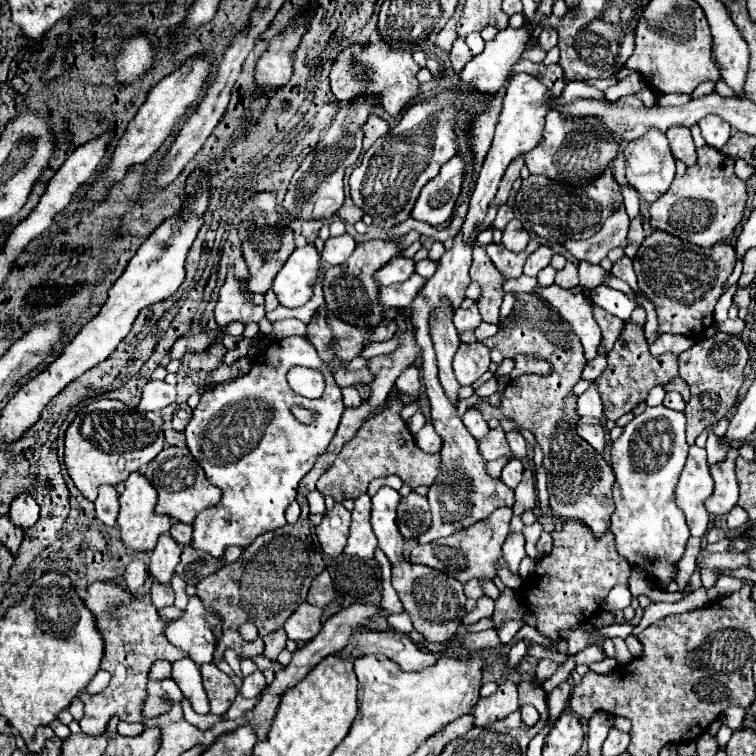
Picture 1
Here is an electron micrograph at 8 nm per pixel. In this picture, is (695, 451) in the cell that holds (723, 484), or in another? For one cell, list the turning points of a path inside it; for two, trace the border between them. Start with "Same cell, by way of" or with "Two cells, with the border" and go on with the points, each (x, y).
Two cells, with the border (709, 465), (709, 471), (714, 481), (714, 489), (712, 495), (708, 496), (708, 499), (704, 502), (704, 508), (707, 508), (708, 514), (710, 516)

